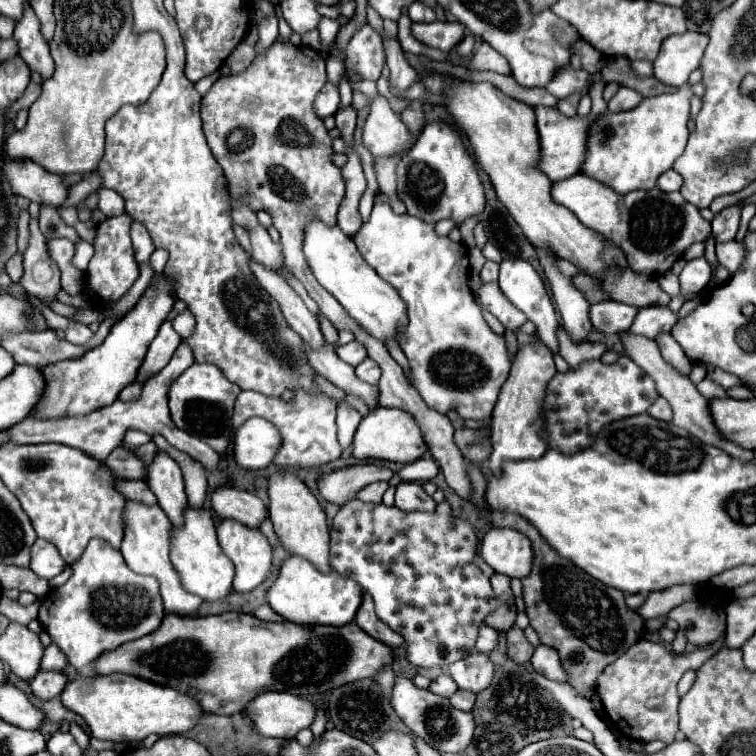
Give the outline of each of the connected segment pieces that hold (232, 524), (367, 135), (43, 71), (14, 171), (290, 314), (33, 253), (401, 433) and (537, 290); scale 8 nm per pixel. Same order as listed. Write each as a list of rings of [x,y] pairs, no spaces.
[[[222,520],[216,528],[218,532],[218,544],[224,550],[224,554],[234,562],[236,576],[234,576],[234,590],[236,592],[250,592],[254,590],[264,578],[270,574],[272,568],[272,546],[266,540],[266,536],[258,528],[244,526],[238,520]]]
[[[382,96],[372,102],[370,116],[362,126],[362,144],[372,152],[372,156],[400,154],[404,148],[412,146],[406,124],[402,124],[400,116]]]
[[[26,4],[20,22],[16,24],[14,38],[18,40],[18,56],[30,66],[30,70],[38,72],[42,78],[50,78],[54,72],[54,60],[48,50],[48,42],[40,32],[40,20],[36,18],[30,4]]]
[[[12,160],[6,162],[6,178],[10,180],[14,192],[36,204],[46,204],[60,208],[68,198],[70,186],[64,182],[64,176],[50,174],[42,166],[30,160]]]
[[[250,258],[250,270],[256,276],[258,284],[280,304],[280,310],[282,310],[288,326],[294,332],[298,332],[302,336],[302,340],[306,340],[314,348],[326,344],[316,316],[306,308],[302,298],[286,284],[286,280],[282,280],[276,272],[272,272],[270,268],[264,268],[262,264],[258,264],[252,258]]]
[[[34,218],[30,220],[30,246],[22,256],[24,276],[20,278],[20,286],[44,304],[48,300],[56,300],[56,292],[60,290],[60,268],[48,256],[46,238],[38,230],[38,222]]]
[[[382,408],[370,410],[370,414],[360,422],[354,434],[354,456],[356,458],[380,458],[392,462],[414,462],[428,450],[428,444],[422,438],[422,430],[418,428],[416,418],[410,412],[402,412],[400,408]]]
[[[504,260],[500,264],[500,290],[504,292],[504,296],[516,306],[520,308],[528,320],[532,320],[536,324],[536,334],[542,338],[542,342],[554,352],[558,354],[558,338],[556,338],[556,330],[558,330],[558,318],[552,306],[552,300],[546,292],[546,286],[542,282],[542,278],[538,276],[538,272],[532,268],[530,262],[526,260]]]

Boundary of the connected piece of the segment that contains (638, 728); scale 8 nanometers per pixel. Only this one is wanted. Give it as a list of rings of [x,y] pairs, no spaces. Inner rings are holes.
[[[720,636],[718,642],[698,648],[686,656],[674,656],[662,644],[638,640],[614,664],[606,666],[606,670],[598,678],[598,692],[608,720],[628,740],[638,740],[638,742],[662,740],[664,744],[672,744],[678,732],[678,704],[680,704],[680,696],[676,690],[678,680],[688,668],[702,666],[722,646],[724,646],[724,636]]]

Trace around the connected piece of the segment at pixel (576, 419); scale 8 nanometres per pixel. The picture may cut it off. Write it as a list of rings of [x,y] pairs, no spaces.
[[[626,356],[610,366],[594,360],[582,364],[578,370],[556,374],[546,392],[548,446],[560,448],[562,452],[578,452],[588,448],[594,442],[594,436],[612,420],[644,414],[654,396],[658,396],[654,380],[650,380],[650,376],[646,376],[646,372],[642,372],[642,368]]]

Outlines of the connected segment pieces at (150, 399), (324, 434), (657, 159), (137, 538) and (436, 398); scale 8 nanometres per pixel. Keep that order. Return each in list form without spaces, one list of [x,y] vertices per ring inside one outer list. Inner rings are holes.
[[[182,342],[178,346],[178,350],[174,352],[170,364],[166,368],[162,368],[166,372],[160,370],[156,376],[152,376],[150,380],[144,382],[144,390],[142,390],[142,396],[138,400],[134,400],[134,402],[116,400],[110,406],[98,408],[86,416],[64,416],[64,418],[54,418],[54,420],[38,420],[38,418],[28,416],[26,420],[22,420],[20,424],[10,428],[10,440],[16,444],[58,442],[58,444],[66,444],[72,448],[80,448],[84,454],[92,456],[94,460],[106,460],[108,454],[122,444],[124,432],[130,428],[138,428],[150,436],[162,434],[174,448],[178,448],[180,452],[186,452],[190,458],[194,458],[200,464],[204,464],[206,468],[214,470],[214,468],[218,468],[218,454],[210,446],[202,444],[198,438],[176,428],[174,422],[170,420],[170,412],[168,412],[168,396],[166,396],[168,386],[170,386],[170,382],[174,382],[176,376],[180,376],[192,364],[194,364],[194,354],[192,354],[190,346]]]
[[[298,388],[292,400],[284,402],[282,398],[268,398],[258,392],[240,392],[234,404],[232,426],[240,428],[252,416],[260,416],[280,430],[282,446],[274,456],[274,464],[280,468],[313,468],[336,460],[342,454],[342,446],[336,438],[336,402],[328,396]]]
[[[690,84],[672,94],[644,98],[640,106],[628,112],[600,116],[590,128],[588,154],[582,172],[602,184],[612,186],[618,194],[632,190],[654,188],[662,172],[670,170],[674,160],[684,152],[688,140],[688,114],[690,114]]]
[[[126,500],[124,508],[124,540],[122,540],[122,556],[126,564],[136,574],[150,574],[160,584],[160,594],[164,600],[166,612],[192,614],[202,604],[202,598],[186,592],[178,580],[178,572],[170,562],[170,540],[172,540],[172,522],[160,506],[146,506],[134,500]]]
[[[376,202],[374,204],[374,210],[368,218],[368,222],[360,228],[360,232],[354,236],[354,242],[360,250],[360,254],[364,256],[364,260],[388,282],[394,286],[394,290],[400,294],[400,298],[406,302],[406,314],[408,314],[408,324],[398,328],[398,342],[400,342],[400,348],[404,350],[406,358],[408,358],[408,364],[410,364],[410,374],[412,374],[412,386],[418,390],[418,394],[422,396],[422,400],[428,404],[428,408],[436,408],[438,412],[442,414],[448,414],[450,410],[456,410],[460,418],[468,420],[468,418],[474,418],[474,420],[490,420],[490,412],[498,400],[498,394],[500,394],[500,388],[502,384],[506,382],[508,378],[508,372],[510,372],[510,358],[508,358],[508,352],[506,352],[506,340],[504,336],[498,336],[492,332],[492,328],[486,324],[484,316],[482,316],[482,308],[476,304],[476,298],[474,298],[474,292],[470,290],[468,286],[468,278],[470,278],[470,262],[468,262],[468,248],[462,244],[462,242],[452,242],[448,236],[438,236],[436,230],[434,230],[434,224],[430,222],[424,222],[420,218],[414,218],[414,216],[408,216],[408,214],[396,214],[390,206],[382,204],[382,202]]]

